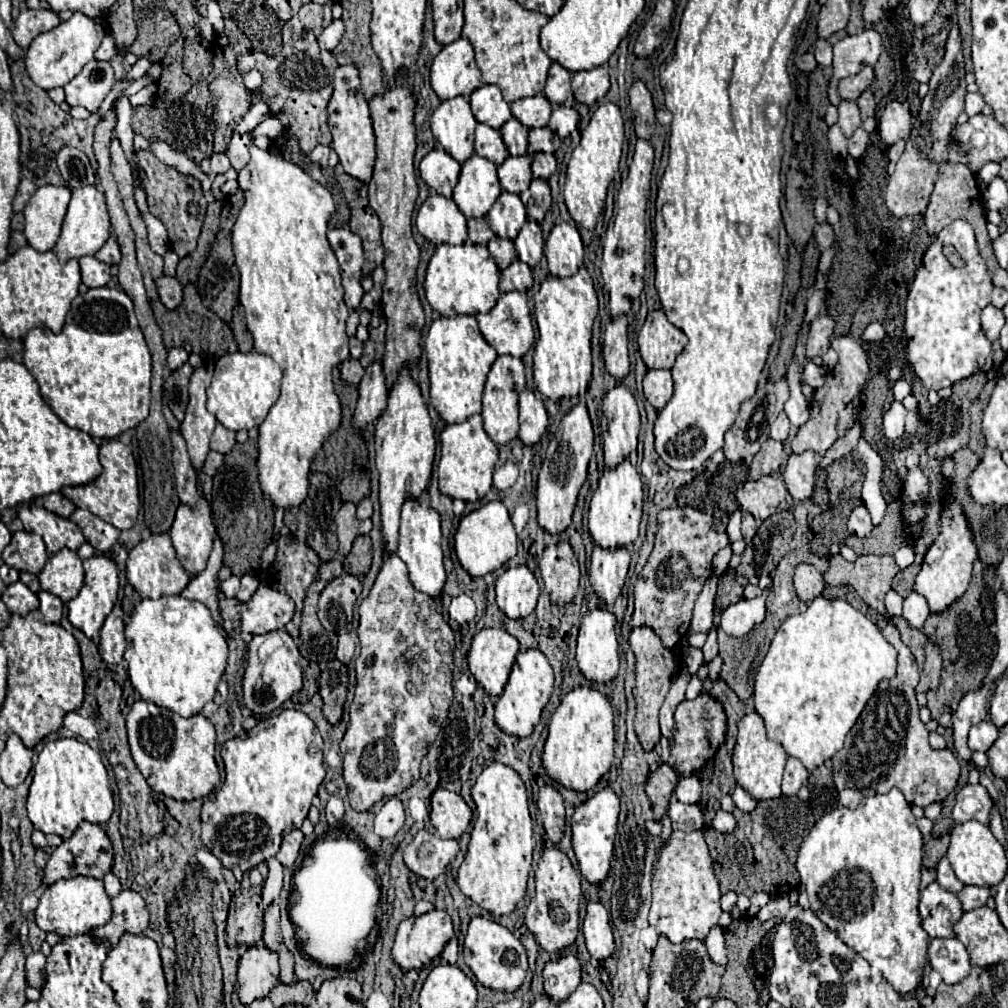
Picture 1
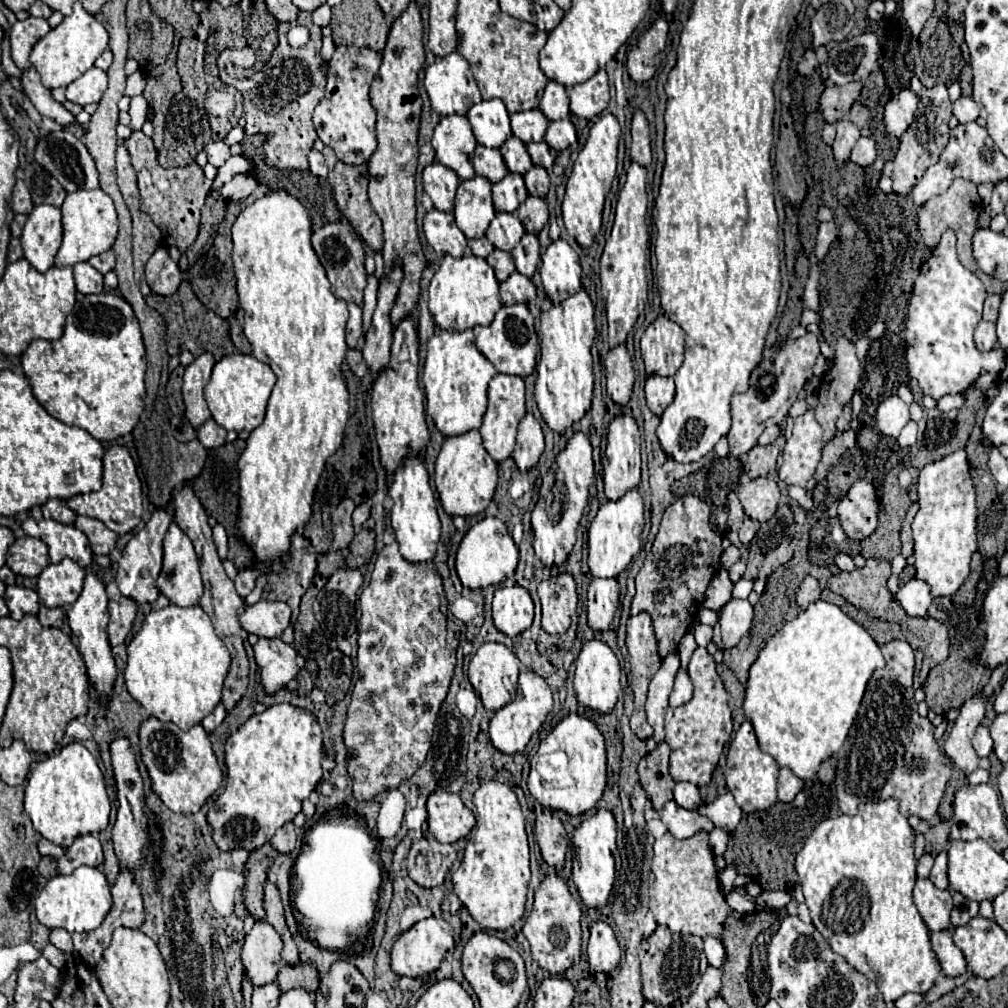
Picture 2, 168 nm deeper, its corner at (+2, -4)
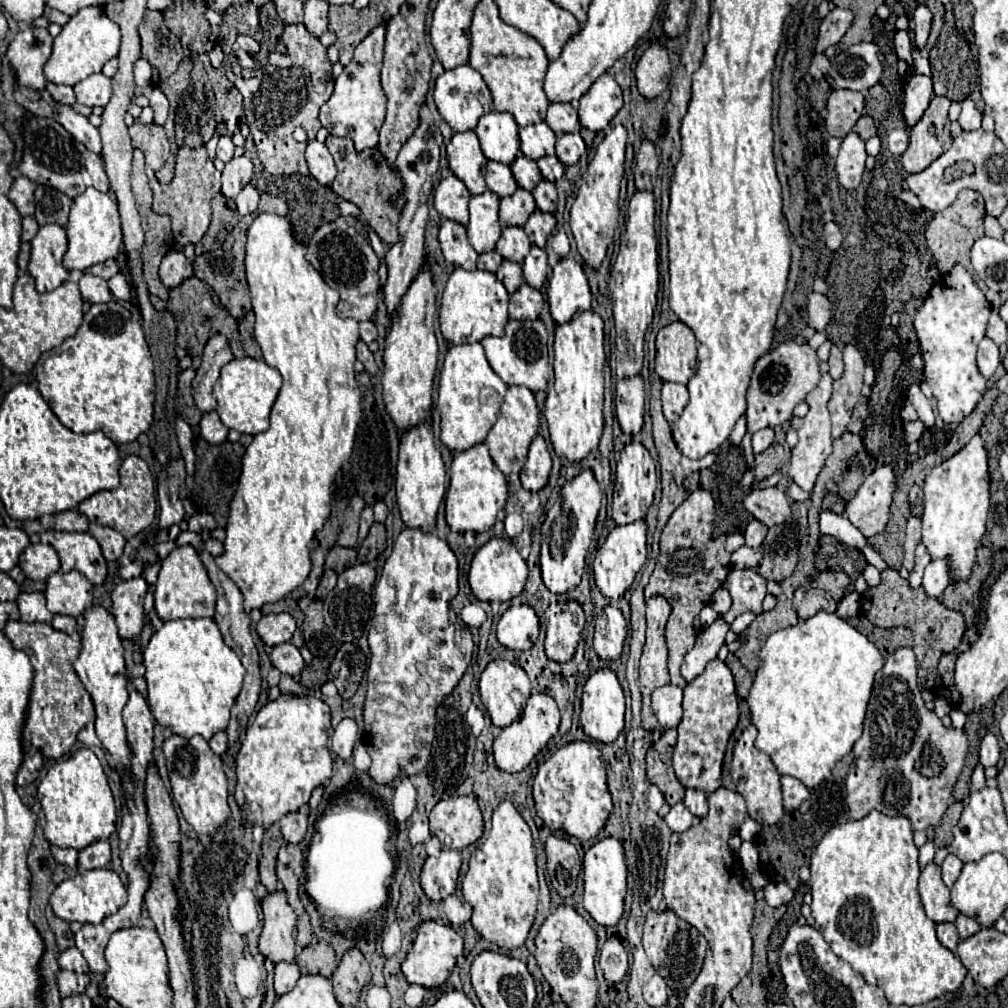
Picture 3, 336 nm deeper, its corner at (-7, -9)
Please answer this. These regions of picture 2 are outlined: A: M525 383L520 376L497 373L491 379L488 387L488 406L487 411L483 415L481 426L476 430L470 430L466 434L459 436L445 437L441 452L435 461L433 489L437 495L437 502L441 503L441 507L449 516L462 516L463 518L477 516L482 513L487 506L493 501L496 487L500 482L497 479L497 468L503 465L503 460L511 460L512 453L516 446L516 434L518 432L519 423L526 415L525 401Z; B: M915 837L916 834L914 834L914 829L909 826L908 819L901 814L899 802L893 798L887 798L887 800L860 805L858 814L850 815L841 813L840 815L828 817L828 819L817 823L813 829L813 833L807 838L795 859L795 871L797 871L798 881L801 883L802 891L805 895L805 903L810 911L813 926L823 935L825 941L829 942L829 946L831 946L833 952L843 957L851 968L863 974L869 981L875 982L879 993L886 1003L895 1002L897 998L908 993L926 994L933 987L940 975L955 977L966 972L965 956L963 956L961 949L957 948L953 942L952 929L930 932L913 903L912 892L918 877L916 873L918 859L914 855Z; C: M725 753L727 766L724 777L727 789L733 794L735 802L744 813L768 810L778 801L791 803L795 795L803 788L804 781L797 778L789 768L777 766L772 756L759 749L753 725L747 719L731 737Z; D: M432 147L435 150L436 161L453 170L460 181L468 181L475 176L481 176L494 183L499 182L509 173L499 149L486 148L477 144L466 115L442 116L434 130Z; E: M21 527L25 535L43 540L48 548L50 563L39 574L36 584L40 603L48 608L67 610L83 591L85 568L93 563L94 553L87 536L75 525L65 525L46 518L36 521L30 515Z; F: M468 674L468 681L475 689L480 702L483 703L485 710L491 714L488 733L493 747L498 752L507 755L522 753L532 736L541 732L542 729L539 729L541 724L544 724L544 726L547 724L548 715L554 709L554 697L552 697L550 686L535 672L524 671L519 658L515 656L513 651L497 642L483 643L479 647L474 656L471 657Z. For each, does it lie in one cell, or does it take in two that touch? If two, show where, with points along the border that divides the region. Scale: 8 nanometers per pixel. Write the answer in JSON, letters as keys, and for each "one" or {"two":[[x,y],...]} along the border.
{"A":{"two":[[478,428],[484,449],[499,465]]},"B":{"two":[[930,932],[928,934],[929,943],[939,962],[942,974]]},"C":{"two":[[780,767],[776,779],[776,796],[778,800]]},"D":{"two":[[477,144],[471,156],[472,167],[476,175]]},"E":{"two":[[50,563],[57,563],[65,556],[68,556],[84,569]]},"F":{"two":[[522,669],[517,676],[514,698],[491,714]]}}

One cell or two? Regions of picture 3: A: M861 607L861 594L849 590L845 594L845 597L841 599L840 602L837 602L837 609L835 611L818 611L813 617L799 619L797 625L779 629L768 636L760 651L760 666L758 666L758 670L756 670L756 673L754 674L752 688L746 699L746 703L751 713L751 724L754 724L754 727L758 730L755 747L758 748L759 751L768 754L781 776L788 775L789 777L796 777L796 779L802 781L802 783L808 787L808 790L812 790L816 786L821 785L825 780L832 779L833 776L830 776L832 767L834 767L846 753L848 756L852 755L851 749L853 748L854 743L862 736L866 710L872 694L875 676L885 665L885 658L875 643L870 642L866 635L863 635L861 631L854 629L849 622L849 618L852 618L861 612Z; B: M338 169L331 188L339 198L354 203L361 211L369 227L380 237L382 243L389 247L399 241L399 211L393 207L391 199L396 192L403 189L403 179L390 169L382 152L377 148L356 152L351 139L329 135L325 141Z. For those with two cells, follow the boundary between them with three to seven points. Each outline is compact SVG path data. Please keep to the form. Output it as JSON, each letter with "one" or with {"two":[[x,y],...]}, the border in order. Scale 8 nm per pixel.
{"A":"one","B":"one"}

